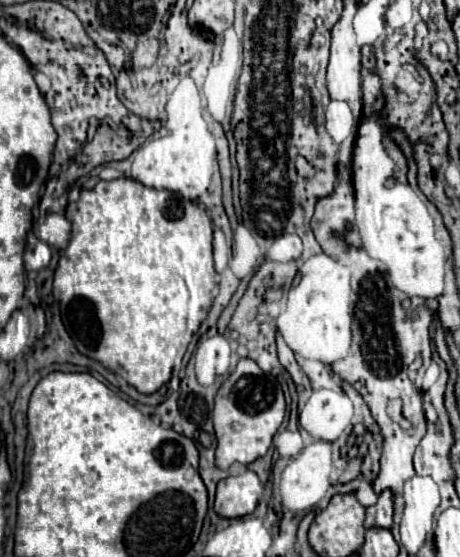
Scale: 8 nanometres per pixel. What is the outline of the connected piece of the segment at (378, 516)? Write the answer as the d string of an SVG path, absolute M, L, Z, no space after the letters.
M383 490L379 494L379 500L375 508L367 508L367 520L365 526L379 526L379 528L391 528L393 524L393 494L389 490Z

